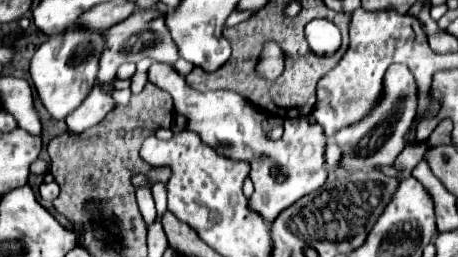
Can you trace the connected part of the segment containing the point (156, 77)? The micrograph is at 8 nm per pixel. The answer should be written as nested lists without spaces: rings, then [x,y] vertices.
[[[153,62],[153,66],[149,68],[149,82],[153,82],[155,86],[171,94],[175,112],[187,118],[185,128],[193,128],[193,132],[201,138],[201,142],[215,148],[219,154],[227,154],[229,158],[243,160],[251,166],[249,176],[255,176],[255,194],[251,196],[249,202],[251,202],[251,208],[255,212],[261,212],[261,216],[267,222],[279,216],[281,210],[297,202],[301,196],[311,194],[313,190],[325,184],[327,138],[323,134],[323,128],[319,124],[311,124],[307,116],[287,120],[283,138],[273,142],[267,136],[263,126],[263,122],[267,120],[267,112],[263,112],[261,108],[257,108],[253,102],[239,96],[237,92],[231,92],[231,90],[197,92],[189,88],[189,84],[179,72],[159,62]]]

